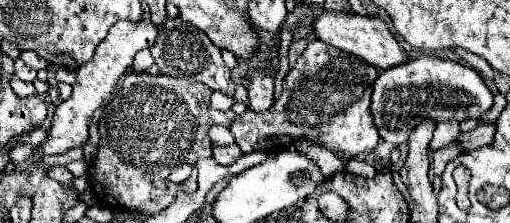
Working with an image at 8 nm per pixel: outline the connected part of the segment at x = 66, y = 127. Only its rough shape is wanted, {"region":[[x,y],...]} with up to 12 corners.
{"region":[[117,21],[79,67],[33,155],[89,141],[89,119],[109,101],[135,53],[151,47],[151,21]]}

